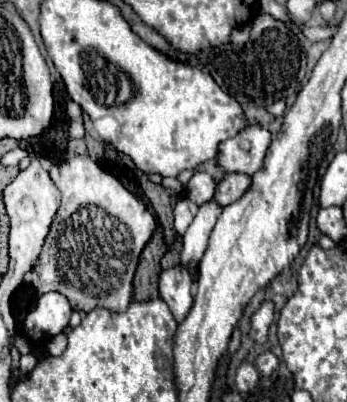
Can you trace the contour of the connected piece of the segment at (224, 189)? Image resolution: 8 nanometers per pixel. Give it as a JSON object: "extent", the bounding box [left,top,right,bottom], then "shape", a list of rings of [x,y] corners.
{"extent":[214,174,252,206],"shape":[[[226,174],[218,182],[218,188],[216,188],[214,198],[222,206],[228,206],[228,204],[236,202],[250,188],[250,184],[252,184],[252,178],[250,176],[244,176],[244,174]]]}

